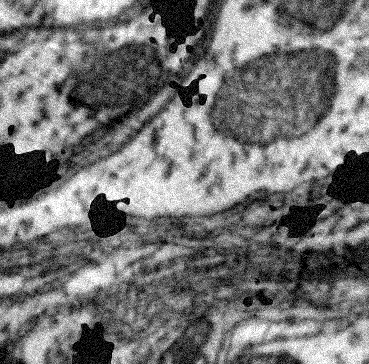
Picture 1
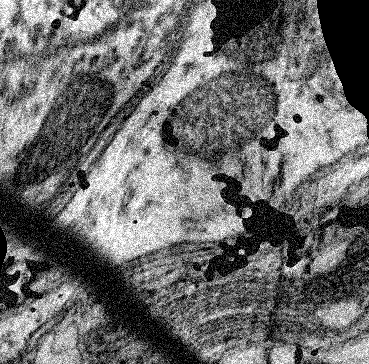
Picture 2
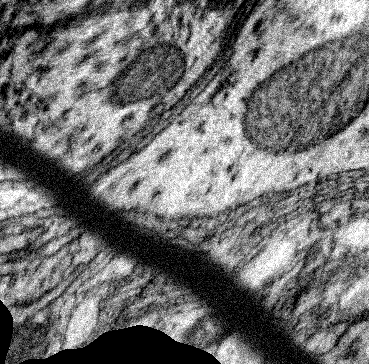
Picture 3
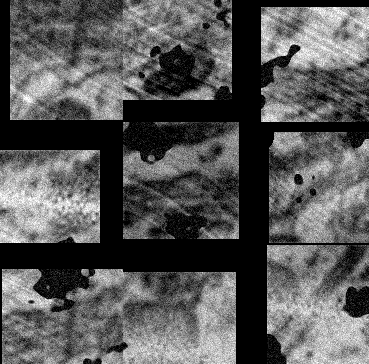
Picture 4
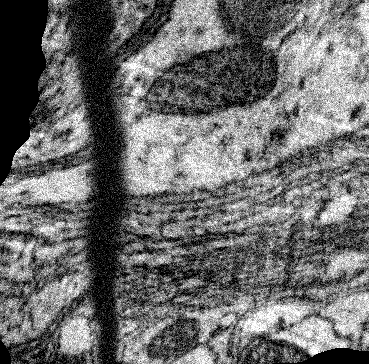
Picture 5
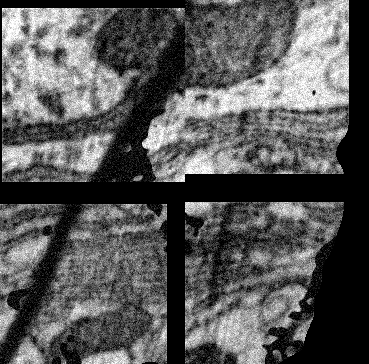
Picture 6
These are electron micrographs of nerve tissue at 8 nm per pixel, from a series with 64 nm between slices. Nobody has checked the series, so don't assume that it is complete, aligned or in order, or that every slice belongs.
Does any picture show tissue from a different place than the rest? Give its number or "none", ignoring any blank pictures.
none

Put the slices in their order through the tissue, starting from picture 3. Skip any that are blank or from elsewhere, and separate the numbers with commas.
3, 6, 1, 4, 2, 5

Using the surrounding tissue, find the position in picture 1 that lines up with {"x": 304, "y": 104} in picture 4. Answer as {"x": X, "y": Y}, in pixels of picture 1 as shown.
{"x": 144, "y": 251}

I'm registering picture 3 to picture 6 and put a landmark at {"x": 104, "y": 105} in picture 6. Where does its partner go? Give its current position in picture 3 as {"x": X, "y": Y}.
{"x": 106, "y": 148}

